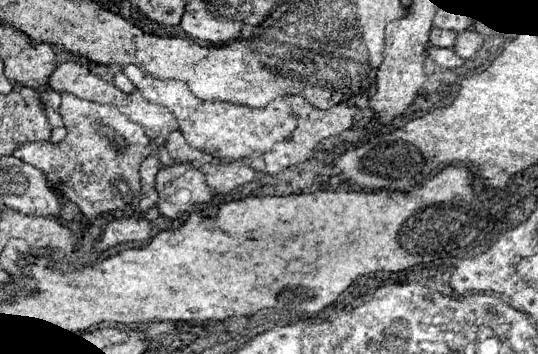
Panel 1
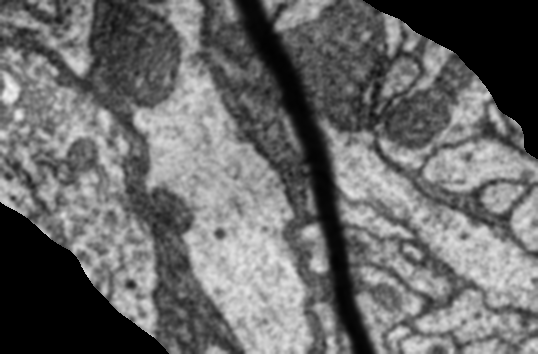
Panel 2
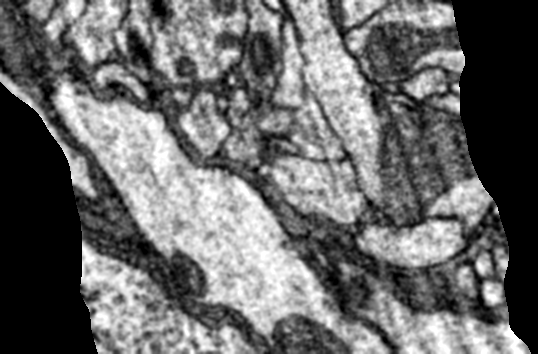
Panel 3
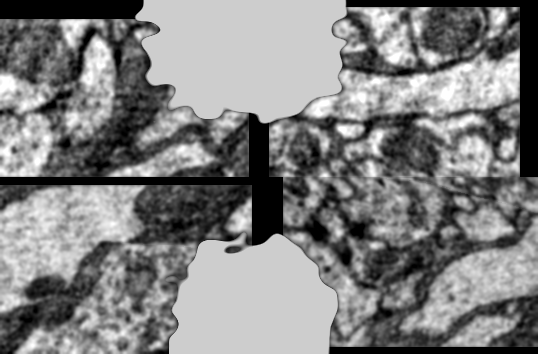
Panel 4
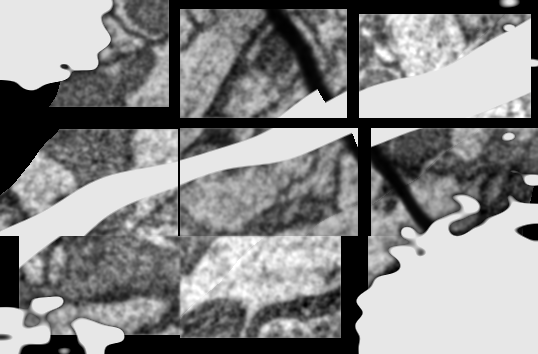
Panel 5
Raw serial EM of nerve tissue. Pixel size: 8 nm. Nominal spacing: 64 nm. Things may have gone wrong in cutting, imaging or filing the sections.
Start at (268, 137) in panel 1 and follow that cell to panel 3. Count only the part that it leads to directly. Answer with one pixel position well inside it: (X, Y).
(312, 134)

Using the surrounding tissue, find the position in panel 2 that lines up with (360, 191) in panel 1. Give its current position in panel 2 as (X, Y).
(222, 102)

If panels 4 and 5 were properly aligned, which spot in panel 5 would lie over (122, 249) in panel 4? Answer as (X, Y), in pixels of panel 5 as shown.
(270, 330)

